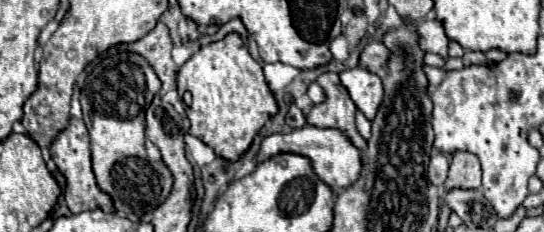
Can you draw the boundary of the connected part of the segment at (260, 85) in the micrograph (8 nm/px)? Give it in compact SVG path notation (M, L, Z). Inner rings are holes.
M236 33L226 35L222 41L200 47L180 67L180 71L178 71L178 93L184 95L186 91L190 91L190 95L192 95L192 103L186 105L186 115L190 119L190 133L194 137L202 139L208 147L212 147L218 157L228 159L228 161L238 161L248 151L248 147L252 145L254 137L264 127L264 123L270 117L274 117L276 111L278 111L276 99L274 99L266 79L264 79L262 65L256 59L252 59L246 43Z

